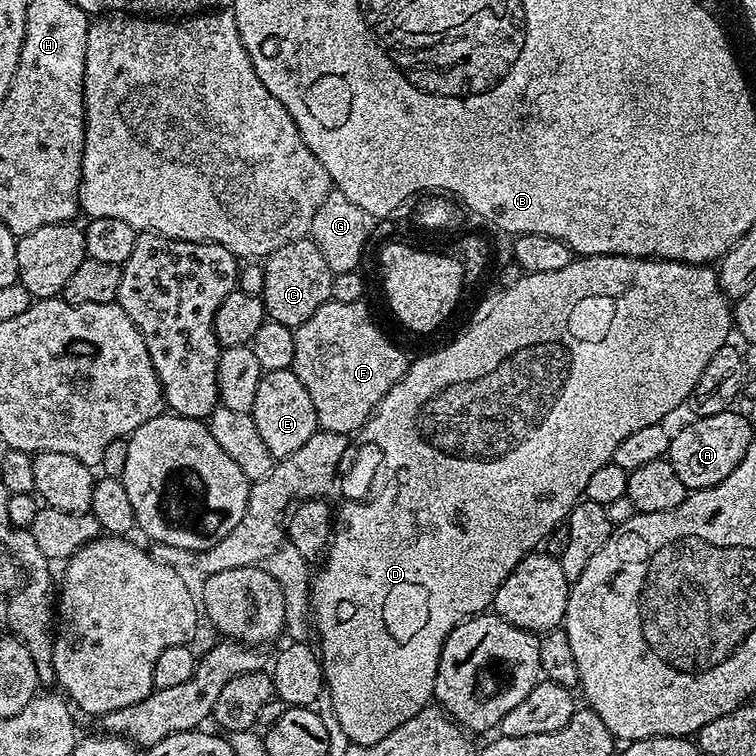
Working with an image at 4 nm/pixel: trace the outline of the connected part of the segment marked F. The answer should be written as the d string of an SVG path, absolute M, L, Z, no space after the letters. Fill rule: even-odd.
M327 300L322 306L318 306L318 310L314 310L314 314L310 314L310 318L306 318L306 322L302 322L302 326L298 326L294 330L294 362L291 369L294 374L298 374L298 382L302 382L302 386L306 386L306 391L310 394L310 402L314 402L314 414L316 415L317 425L326 431L332 431L334 434L351 437L352 432L359 433L364 425L368 423L368 419L375 413L376 407L382 402L382 398L386 398L386 394L395 384L404 376L404 371L409 366L409 357L404 357L404 352L372 321L372 312L367 308L364 300L358 302L338 302L337 300Z

